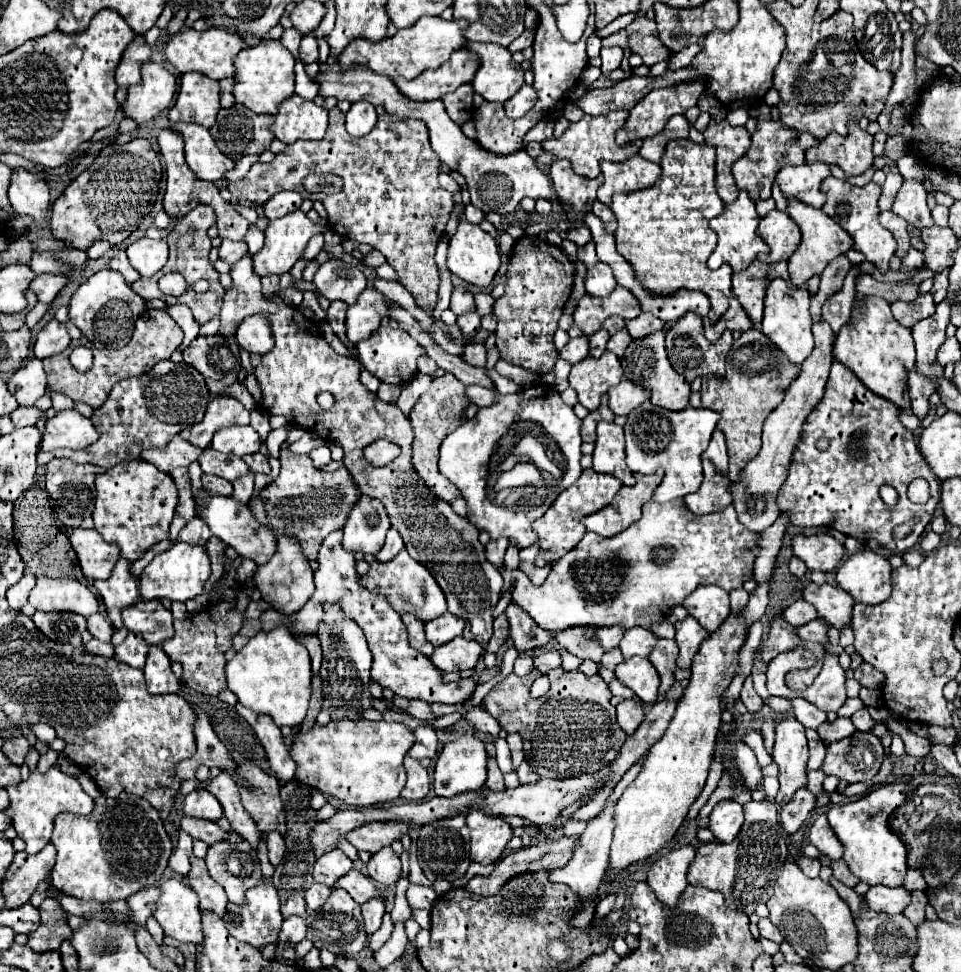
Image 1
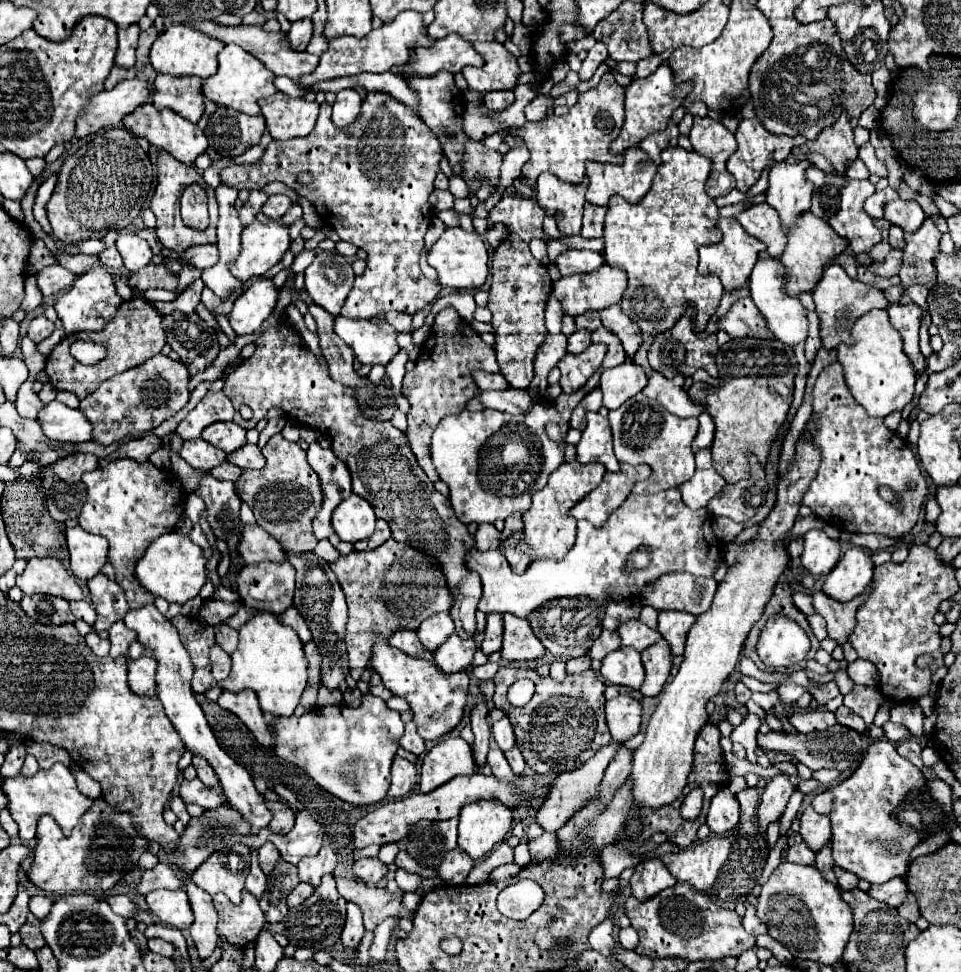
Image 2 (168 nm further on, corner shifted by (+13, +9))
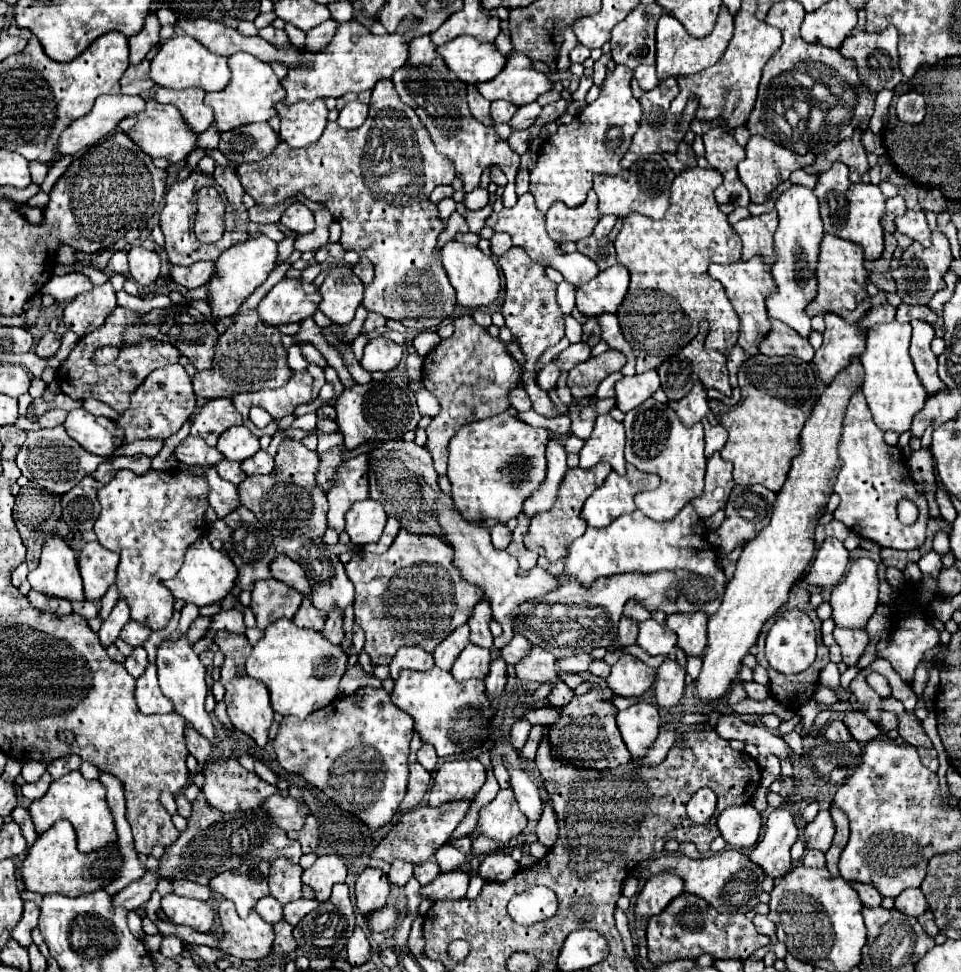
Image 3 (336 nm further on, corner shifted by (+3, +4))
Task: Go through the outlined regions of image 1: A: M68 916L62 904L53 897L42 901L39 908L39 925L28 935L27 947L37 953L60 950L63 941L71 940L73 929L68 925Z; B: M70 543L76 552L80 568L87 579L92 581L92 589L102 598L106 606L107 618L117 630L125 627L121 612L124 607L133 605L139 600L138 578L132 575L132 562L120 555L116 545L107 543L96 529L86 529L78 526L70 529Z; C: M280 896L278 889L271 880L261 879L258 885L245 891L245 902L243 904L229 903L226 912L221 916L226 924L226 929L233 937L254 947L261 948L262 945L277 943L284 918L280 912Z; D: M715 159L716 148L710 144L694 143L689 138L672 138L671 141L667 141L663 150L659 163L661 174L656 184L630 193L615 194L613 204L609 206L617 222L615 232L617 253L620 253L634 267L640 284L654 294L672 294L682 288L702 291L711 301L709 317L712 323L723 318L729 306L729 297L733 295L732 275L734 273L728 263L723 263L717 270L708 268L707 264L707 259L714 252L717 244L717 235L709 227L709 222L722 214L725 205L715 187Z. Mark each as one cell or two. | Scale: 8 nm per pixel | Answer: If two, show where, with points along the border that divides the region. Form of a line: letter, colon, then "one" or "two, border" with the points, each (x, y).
A: one
B: two, border (121, 557), (112, 567), (108, 576), (92, 581)
C: one
D: one

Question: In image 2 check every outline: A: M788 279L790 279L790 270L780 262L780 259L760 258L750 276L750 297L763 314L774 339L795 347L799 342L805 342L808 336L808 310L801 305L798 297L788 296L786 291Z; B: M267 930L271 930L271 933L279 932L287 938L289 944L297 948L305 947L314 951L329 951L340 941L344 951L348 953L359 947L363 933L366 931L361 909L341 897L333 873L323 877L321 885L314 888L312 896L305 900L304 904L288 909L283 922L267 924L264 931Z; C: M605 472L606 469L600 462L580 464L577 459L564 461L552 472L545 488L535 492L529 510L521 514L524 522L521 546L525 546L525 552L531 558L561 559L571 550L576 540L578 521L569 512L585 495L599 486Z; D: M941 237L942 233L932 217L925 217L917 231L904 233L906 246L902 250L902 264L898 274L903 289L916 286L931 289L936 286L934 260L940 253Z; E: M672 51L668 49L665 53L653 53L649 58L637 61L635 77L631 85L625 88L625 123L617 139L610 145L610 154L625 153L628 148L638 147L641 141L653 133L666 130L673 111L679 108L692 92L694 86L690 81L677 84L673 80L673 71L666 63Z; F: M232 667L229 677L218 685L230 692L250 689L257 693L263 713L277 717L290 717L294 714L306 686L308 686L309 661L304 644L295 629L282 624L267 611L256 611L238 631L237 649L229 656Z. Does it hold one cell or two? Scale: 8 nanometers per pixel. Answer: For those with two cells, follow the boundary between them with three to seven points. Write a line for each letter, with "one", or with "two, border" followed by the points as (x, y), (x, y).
A: one
B: two, border (347, 902), (344, 924), (339, 934), (340, 940)
C: one
D: one
E: two, border (665, 63), (662, 62), (646, 77), (635, 77)
F: one

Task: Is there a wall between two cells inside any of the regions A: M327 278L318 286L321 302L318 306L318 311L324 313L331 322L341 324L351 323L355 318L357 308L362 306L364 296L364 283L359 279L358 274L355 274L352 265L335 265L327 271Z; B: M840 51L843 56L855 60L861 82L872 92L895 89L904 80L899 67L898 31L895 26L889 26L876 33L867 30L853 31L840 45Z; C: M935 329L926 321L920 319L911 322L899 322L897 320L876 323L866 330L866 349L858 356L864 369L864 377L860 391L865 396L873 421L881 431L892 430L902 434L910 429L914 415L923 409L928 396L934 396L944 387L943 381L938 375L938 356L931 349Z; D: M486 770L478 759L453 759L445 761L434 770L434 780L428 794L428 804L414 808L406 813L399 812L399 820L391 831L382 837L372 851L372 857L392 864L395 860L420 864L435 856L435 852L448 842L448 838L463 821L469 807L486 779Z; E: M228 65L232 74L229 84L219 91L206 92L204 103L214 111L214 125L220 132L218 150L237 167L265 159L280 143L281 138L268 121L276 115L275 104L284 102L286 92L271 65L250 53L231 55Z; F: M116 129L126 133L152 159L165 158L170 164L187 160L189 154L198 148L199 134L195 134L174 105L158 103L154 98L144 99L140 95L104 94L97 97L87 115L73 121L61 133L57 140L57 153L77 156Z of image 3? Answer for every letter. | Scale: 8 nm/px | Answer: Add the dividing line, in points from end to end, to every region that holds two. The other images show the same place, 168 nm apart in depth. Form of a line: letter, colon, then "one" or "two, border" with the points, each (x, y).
A: one
B: one
C: two, border (910, 322), (909, 356), (918, 379), (928, 395)
D: two, border (473, 799), (459, 798), (442, 802), (437, 806), (427, 804)
E: two, border (267, 122), (249, 122), (220, 134)
F: two, border (146, 99), (145, 107), (137, 114), (127, 116), (117, 125), (118, 128)

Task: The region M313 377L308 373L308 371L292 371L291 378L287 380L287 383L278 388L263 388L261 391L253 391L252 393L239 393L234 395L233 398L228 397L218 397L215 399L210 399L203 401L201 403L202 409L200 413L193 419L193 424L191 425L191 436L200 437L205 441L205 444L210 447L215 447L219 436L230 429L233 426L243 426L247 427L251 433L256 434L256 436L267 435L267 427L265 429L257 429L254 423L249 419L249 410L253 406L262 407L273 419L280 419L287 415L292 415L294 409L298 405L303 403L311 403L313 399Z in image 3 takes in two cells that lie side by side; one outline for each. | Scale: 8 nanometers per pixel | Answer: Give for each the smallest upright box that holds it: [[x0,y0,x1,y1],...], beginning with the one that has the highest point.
[[231,371,313,436],[190,398,242,447]]

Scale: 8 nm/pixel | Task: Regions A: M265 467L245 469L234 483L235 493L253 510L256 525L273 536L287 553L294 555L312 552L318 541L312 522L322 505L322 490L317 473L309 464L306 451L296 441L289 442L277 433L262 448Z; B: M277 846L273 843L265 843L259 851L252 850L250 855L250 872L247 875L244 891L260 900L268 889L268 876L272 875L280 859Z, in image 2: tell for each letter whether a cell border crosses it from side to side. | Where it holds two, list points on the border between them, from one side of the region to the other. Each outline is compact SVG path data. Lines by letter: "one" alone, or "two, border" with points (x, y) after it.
A: one
B: two, border (258, 851), (258, 865), (267, 877)

